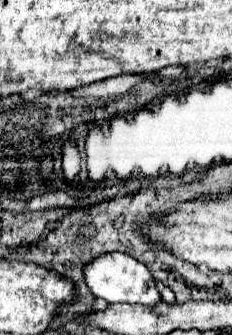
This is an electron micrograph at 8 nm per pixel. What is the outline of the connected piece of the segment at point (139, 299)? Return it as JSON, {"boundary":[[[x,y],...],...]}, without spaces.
{"boundary":[[[122,251],[104,253],[90,261],[84,267],[84,281],[94,297],[104,299],[106,303],[142,303],[142,305],[156,305],[160,301],[160,293],[156,289],[154,277],[148,267],[136,261],[132,255]]]}

